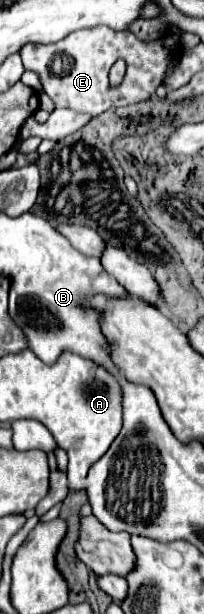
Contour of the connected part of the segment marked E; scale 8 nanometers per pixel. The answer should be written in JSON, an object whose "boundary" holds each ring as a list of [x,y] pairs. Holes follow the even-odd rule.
{"boundary":[[[93,27],[69,33],[65,39],[49,45],[25,45],[19,55],[27,71],[39,75],[43,91],[53,99],[55,109],[71,109],[87,115],[101,115],[111,107],[127,107],[149,99],[163,83],[167,63],[179,51],[179,35],[165,33],[157,41],[143,43],[129,31]],[[117,59],[127,61],[127,73],[119,87],[109,85],[109,69]]]}

